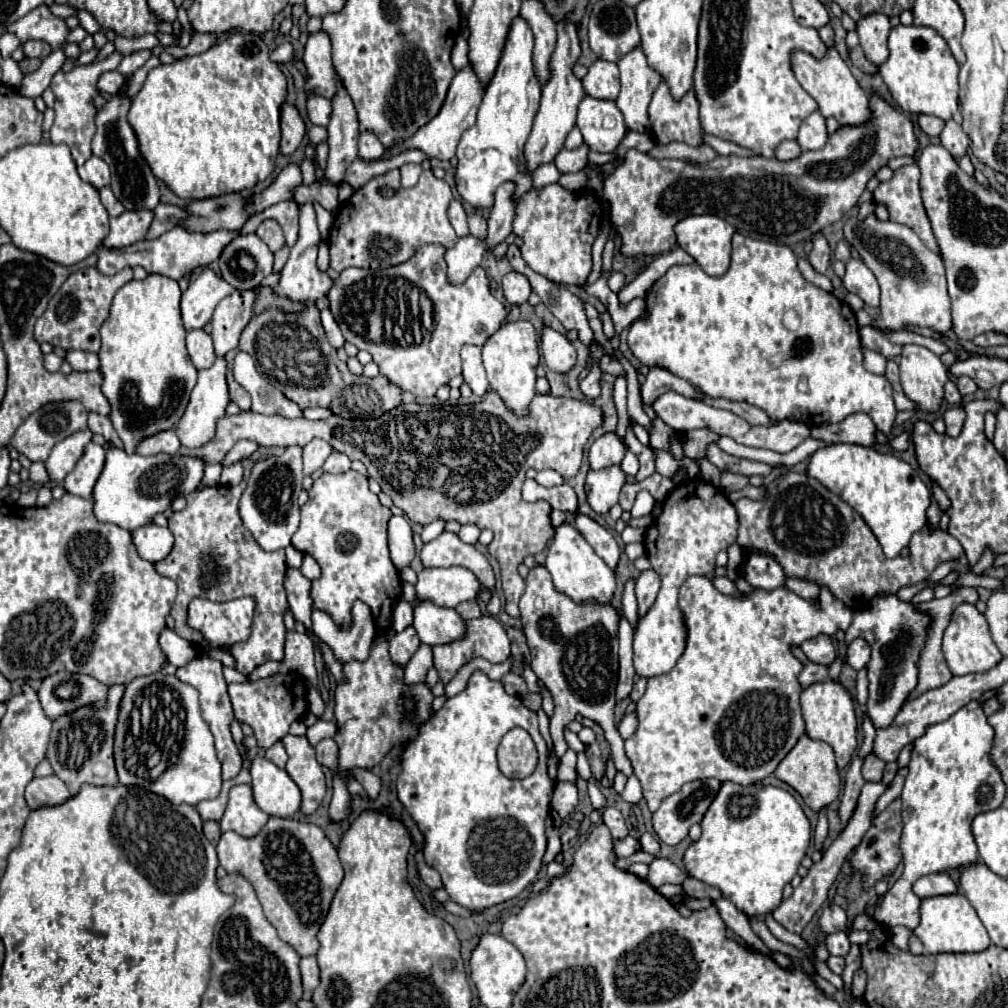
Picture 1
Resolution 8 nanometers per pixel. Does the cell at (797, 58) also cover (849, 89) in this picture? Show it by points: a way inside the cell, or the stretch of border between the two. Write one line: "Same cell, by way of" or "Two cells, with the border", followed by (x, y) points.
Same cell, by way of (829, 75), (842, 90)

